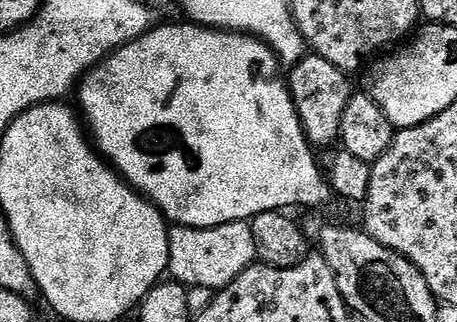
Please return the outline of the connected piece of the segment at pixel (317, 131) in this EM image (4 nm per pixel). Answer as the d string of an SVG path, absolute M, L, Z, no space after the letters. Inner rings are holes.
M309 53L296 66L291 67L286 81L292 92L292 99L300 122L304 126L304 134L313 147L336 146L340 140L342 128L342 112L346 112L346 104L350 104L354 87L347 73L339 70L330 60L318 53Z

